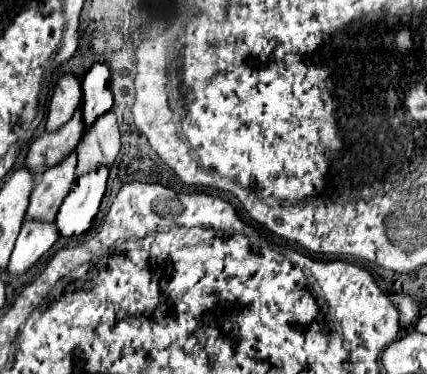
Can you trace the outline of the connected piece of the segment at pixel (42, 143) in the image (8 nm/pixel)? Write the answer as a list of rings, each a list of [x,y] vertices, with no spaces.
[[[80,104],[70,122],[66,122],[66,126],[60,126],[60,130],[56,132],[44,132],[30,144],[26,166],[30,166],[34,174],[38,174],[40,168],[58,164],[68,152],[74,150],[82,132],[84,126],[82,126],[82,104]]]

